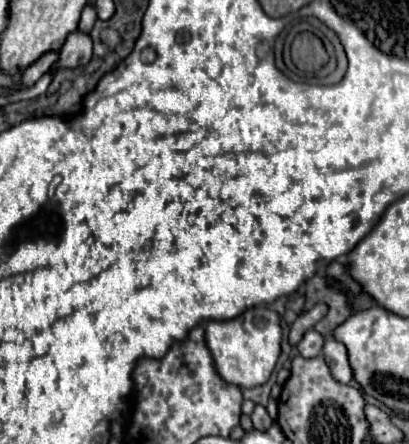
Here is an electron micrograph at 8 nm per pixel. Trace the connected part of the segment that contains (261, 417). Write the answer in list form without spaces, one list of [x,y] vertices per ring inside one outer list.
[[[256,404],[254,412],[252,412],[252,422],[254,422],[256,428],[268,428],[268,426],[272,426],[272,418],[268,416],[266,408],[260,406],[260,404]]]

